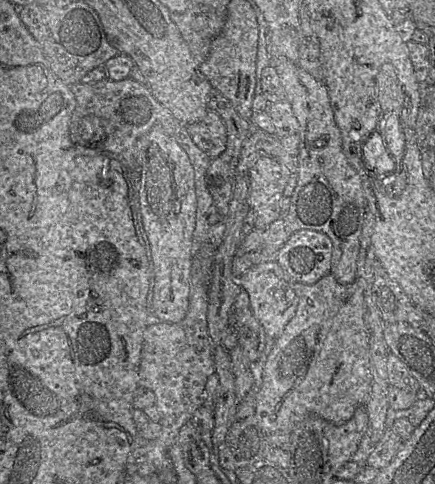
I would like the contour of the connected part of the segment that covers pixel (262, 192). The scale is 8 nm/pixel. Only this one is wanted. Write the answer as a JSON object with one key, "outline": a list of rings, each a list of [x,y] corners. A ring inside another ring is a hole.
{"outline":[[[261,154],[248,176],[249,207],[255,212],[254,227],[264,229],[283,215],[282,199],[291,173],[277,158]]]}

